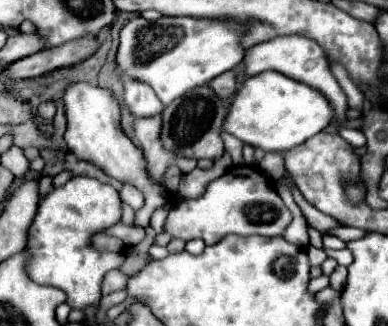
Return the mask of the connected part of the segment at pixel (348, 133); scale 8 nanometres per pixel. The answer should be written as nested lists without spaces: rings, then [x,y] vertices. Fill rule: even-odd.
[[[278,36],[278,38],[272,38],[268,42],[262,42],[262,44],[256,44],[254,48],[248,48],[246,56],[244,56],[244,62],[246,62],[246,76],[256,76],[260,72],[266,72],[266,70],[276,70],[276,72],[282,72],[298,82],[304,82],[316,90],[320,90],[326,98],[330,98],[332,106],[334,106],[334,112],[336,112],[336,128],[338,128],[338,134],[348,140],[354,148],[362,148],[366,146],[366,136],[360,132],[360,129],[346,128],[346,110],[348,110],[348,104],[346,104],[346,94],[342,92],[340,84],[336,82],[334,74],[330,72],[330,60],[326,56],[326,52],[318,46],[318,42],[306,38],[306,36]]]

